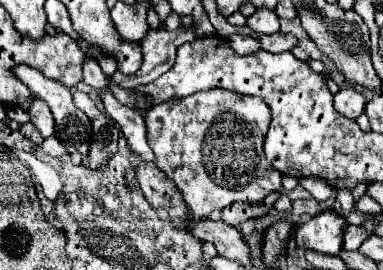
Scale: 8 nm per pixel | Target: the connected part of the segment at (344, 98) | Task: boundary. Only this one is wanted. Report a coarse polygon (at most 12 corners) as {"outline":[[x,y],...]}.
{"outline":[[353,87],[335,95],[335,109],[349,119],[363,113],[367,99]]}

